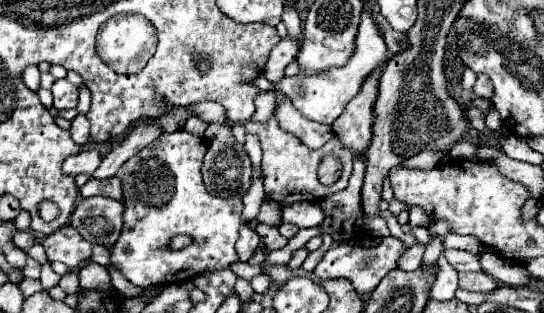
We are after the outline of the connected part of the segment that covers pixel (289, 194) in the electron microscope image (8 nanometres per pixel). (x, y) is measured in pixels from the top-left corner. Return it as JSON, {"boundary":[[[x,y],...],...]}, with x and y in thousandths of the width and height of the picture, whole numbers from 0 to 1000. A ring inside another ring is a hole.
{"boundary":[[[500,374],[493,393],[478,399],[478,393],[463,393],[456,387],[450,399],[452,425],[474,431],[478,457],[482,457],[482,546],[485,546],[485,597],[489,626],[496,639],[511,642],[515,661],[522,655],[533,655],[533,649],[544,649],[544,642],[588,642],[592,629],[599,623],[610,623],[618,610],[629,610],[636,591],[640,591],[640,565],[647,553],[647,495],[640,489],[640,476],[632,476],[632,463],[625,463],[625,444],[610,450],[610,463],[596,463],[592,482],[574,482],[566,476],[563,463],[551,463],[551,450],[544,438],[537,438],[533,425],[522,425],[511,399],[507,399],[507,380]],[[599,495],[618,495],[625,514],[629,514],[629,559],[618,572],[618,585],[610,591],[592,591],[585,578],[585,527],[592,521],[592,508]]]}

